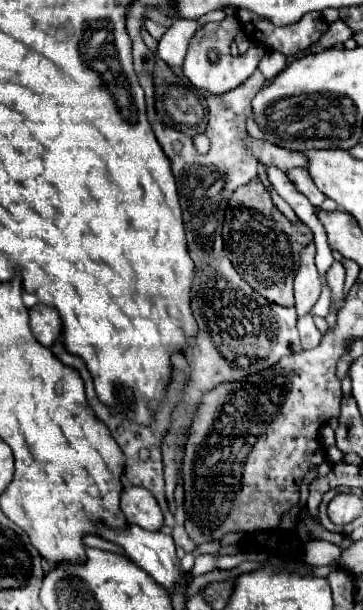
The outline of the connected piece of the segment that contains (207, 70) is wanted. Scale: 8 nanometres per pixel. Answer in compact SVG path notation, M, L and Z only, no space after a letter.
M226 16L222 22L210 22L198 28L194 38L190 40L186 58L184 58L184 76L196 90L206 90L208 94L224 94L234 88L238 88L246 78L257 69L262 56L267 49L261 43L252 42L244 55L233 56L230 54L230 44L234 42L236 32L240 30L240 24L236 16Z

